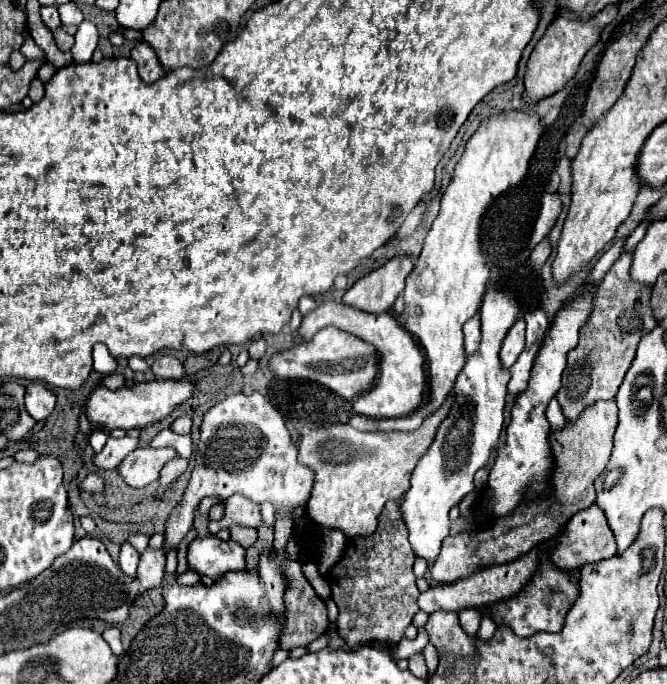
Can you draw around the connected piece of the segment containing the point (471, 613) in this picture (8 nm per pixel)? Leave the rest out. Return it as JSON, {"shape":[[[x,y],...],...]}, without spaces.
{"shape":[[[461,610],[459,622],[461,622],[463,632],[467,632],[467,636],[473,636],[473,634],[477,634],[477,630],[479,630],[481,616],[479,616],[477,610]]]}

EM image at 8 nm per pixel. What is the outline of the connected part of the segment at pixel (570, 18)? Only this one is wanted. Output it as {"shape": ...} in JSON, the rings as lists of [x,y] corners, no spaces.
{"shape":[[[609,4],[587,22],[579,20],[571,12],[563,12],[557,16],[557,20],[547,28],[543,38],[533,48],[531,58],[527,62],[527,72],[525,72],[525,102],[527,104],[535,104],[539,98],[555,94],[575,76],[579,62],[583,60],[587,50],[597,44],[603,28],[615,20],[617,10],[619,10],[617,4]]]}

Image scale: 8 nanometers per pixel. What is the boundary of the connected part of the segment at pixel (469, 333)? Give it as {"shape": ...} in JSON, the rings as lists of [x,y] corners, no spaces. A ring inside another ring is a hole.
{"shape":[[[473,316],[465,326],[463,326],[463,334],[465,334],[465,352],[467,356],[471,356],[481,342],[481,322],[479,316]]]}

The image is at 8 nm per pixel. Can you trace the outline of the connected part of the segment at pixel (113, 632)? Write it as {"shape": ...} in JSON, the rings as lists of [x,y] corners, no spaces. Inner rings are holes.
{"shape":[[[108,628],[103,632],[102,636],[110,645],[112,652],[117,656],[121,656],[121,654],[123,653],[123,646],[119,629]]]}

